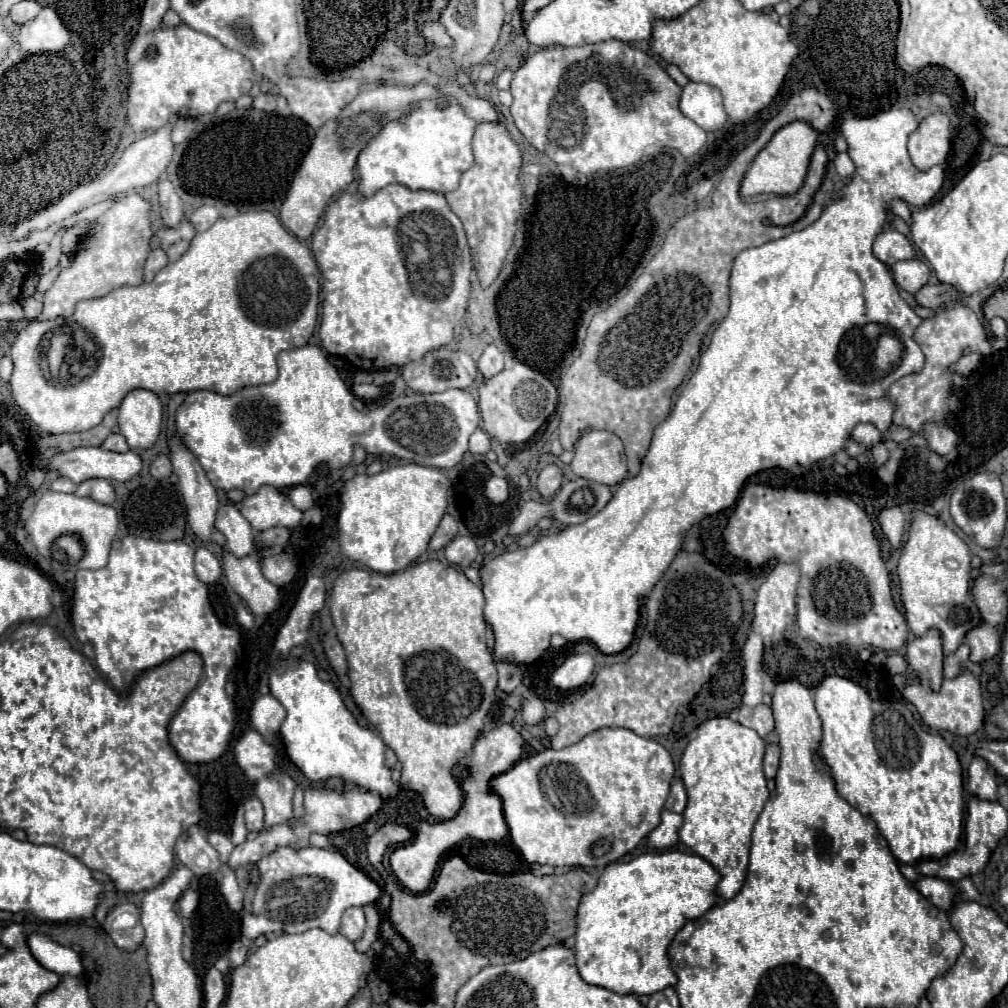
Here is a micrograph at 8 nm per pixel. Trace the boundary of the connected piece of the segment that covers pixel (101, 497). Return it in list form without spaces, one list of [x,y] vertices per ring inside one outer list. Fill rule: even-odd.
[[[89,479],[89,481],[83,481],[77,487],[75,495],[79,495],[79,497],[91,497],[91,499],[95,499],[99,503],[113,503],[115,501],[115,491],[113,491],[111,483],[105,481],[105,479]]]

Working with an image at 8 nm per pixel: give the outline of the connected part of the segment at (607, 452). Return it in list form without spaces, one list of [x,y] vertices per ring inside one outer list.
[[[591,429],[583,433],[575,443],[571,469],[577,477],[617,485],[627,477],[623,441],[611,431]]]

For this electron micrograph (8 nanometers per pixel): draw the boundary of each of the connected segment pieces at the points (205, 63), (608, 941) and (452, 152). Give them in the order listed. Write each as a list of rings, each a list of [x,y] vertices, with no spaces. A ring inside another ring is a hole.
[[[181,25],[177,29],[161,27],[135,35],[129,51],[131,85],[127,89],[127,125],[133,131],[157,129],[169,115],[203,117],[215,113],[223,101],[239,99],[255,83],[251,61],[231,49],[225,49],[215,37]]]
[[[685,851],[645,853],[631,861],[609,863],[599,877],[599,885],[583,897],[577,911],[579,919],[573,949],[581,979],[585,983],[605,987],[619,995],[651,995],[665,987],[675,987],[677,975],[673,973],[669,961],[669,945],[687,919],[697,919],[705,915],[717,903],[719,881],[721,873],[711,863],[695,853]]]
[[[423,99],[411,105],[405,117],[387,121],[381,131],[365,145],[357,157],[357,193],[371,197],[379,189],[397,183],[407,189],[449,193],[457,189],[461,175],[473,167],[471,137],[475,121],[467,117],[461,105],[447,101],[443,107],[435,99]]]

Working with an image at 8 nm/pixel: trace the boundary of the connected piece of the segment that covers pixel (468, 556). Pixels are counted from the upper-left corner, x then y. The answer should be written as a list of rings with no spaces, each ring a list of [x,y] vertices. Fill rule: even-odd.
[[[455,537],[447,547],[445,547],[445,557],[449,563],[459,565],[459,567],[469,567],[475,557],[477,557],[477,545],[471,537]]]

